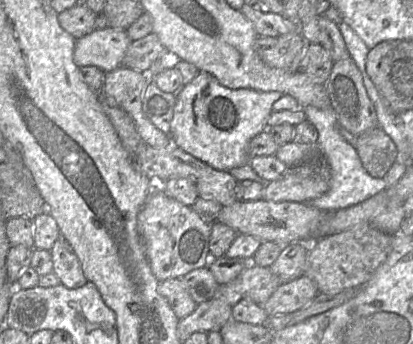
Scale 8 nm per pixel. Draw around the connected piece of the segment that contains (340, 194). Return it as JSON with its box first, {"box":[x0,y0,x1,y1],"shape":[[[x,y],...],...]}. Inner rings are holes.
{"box":[303,105,388,212],"shape":[[[309,105],[304,107],[303,111],[306,120],[317,129],[317,145],[323,160],[330,169],[329,190],[322,196],[303,203],[310,204],[323,212],[335,212],[359,204],[388,188],[384,178],[371,177],[364,169],[356,149],[341,135],[340,124],[332,106],[320,109]]]}

